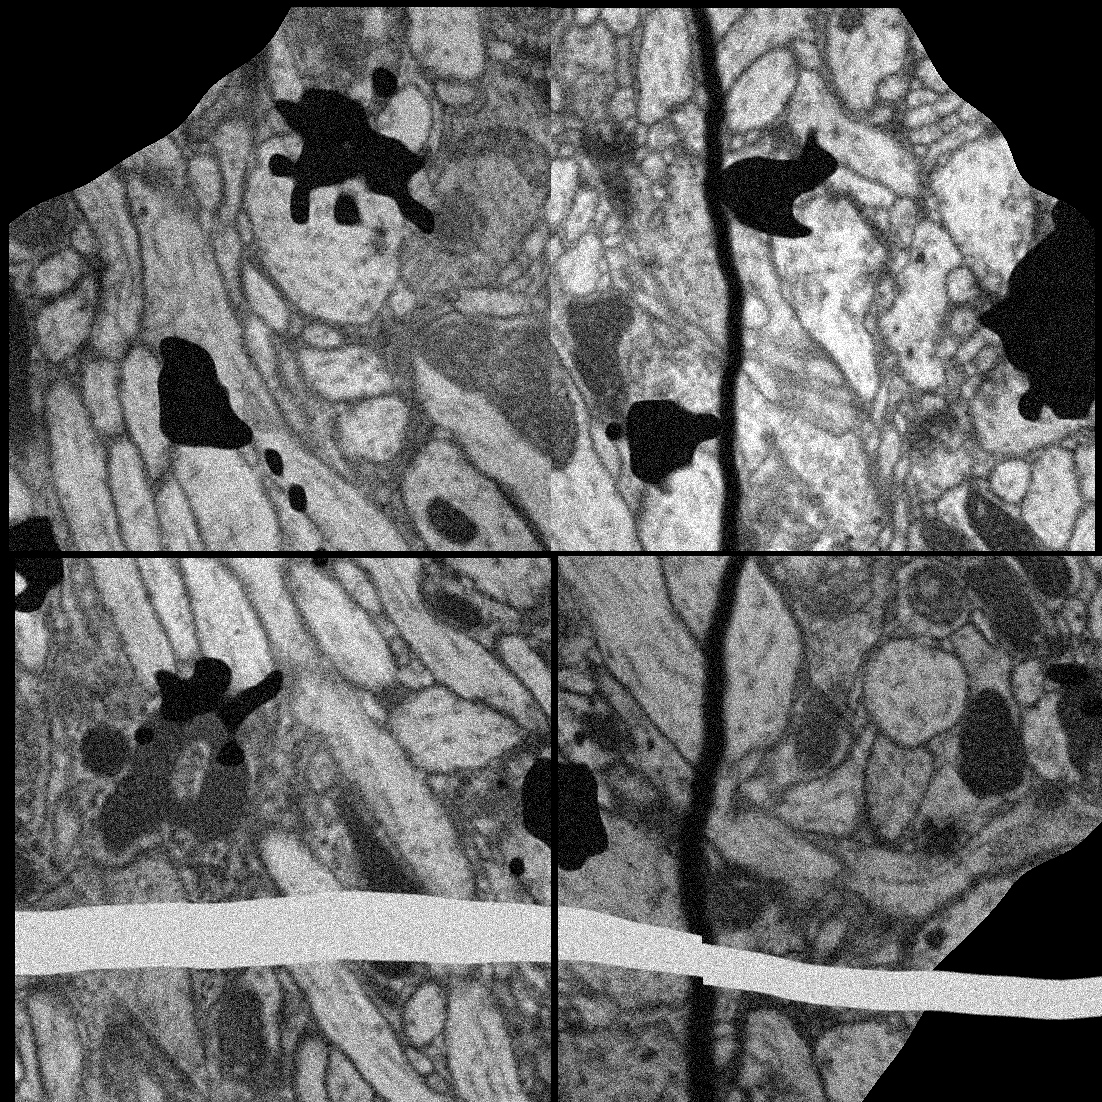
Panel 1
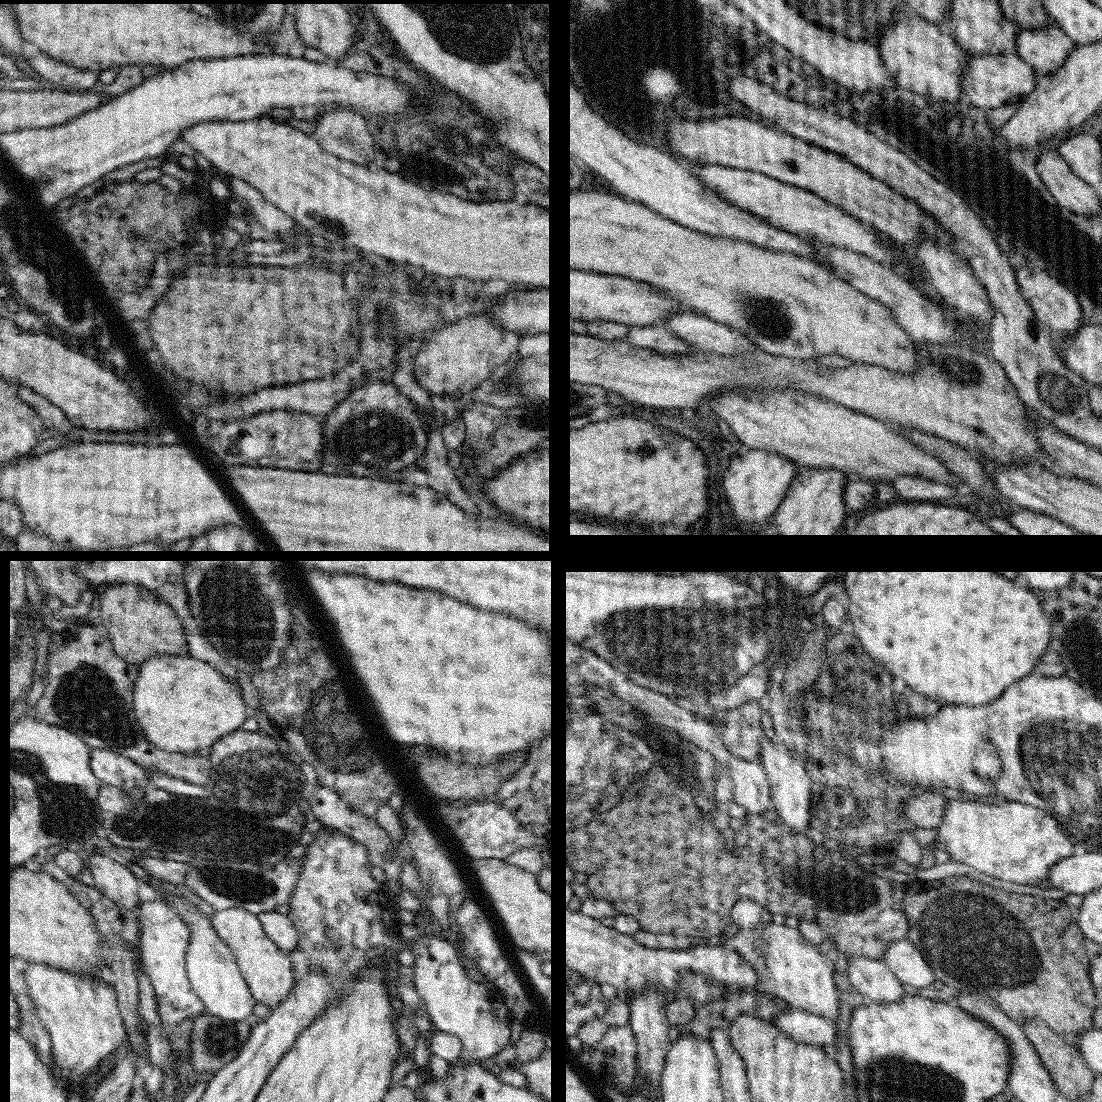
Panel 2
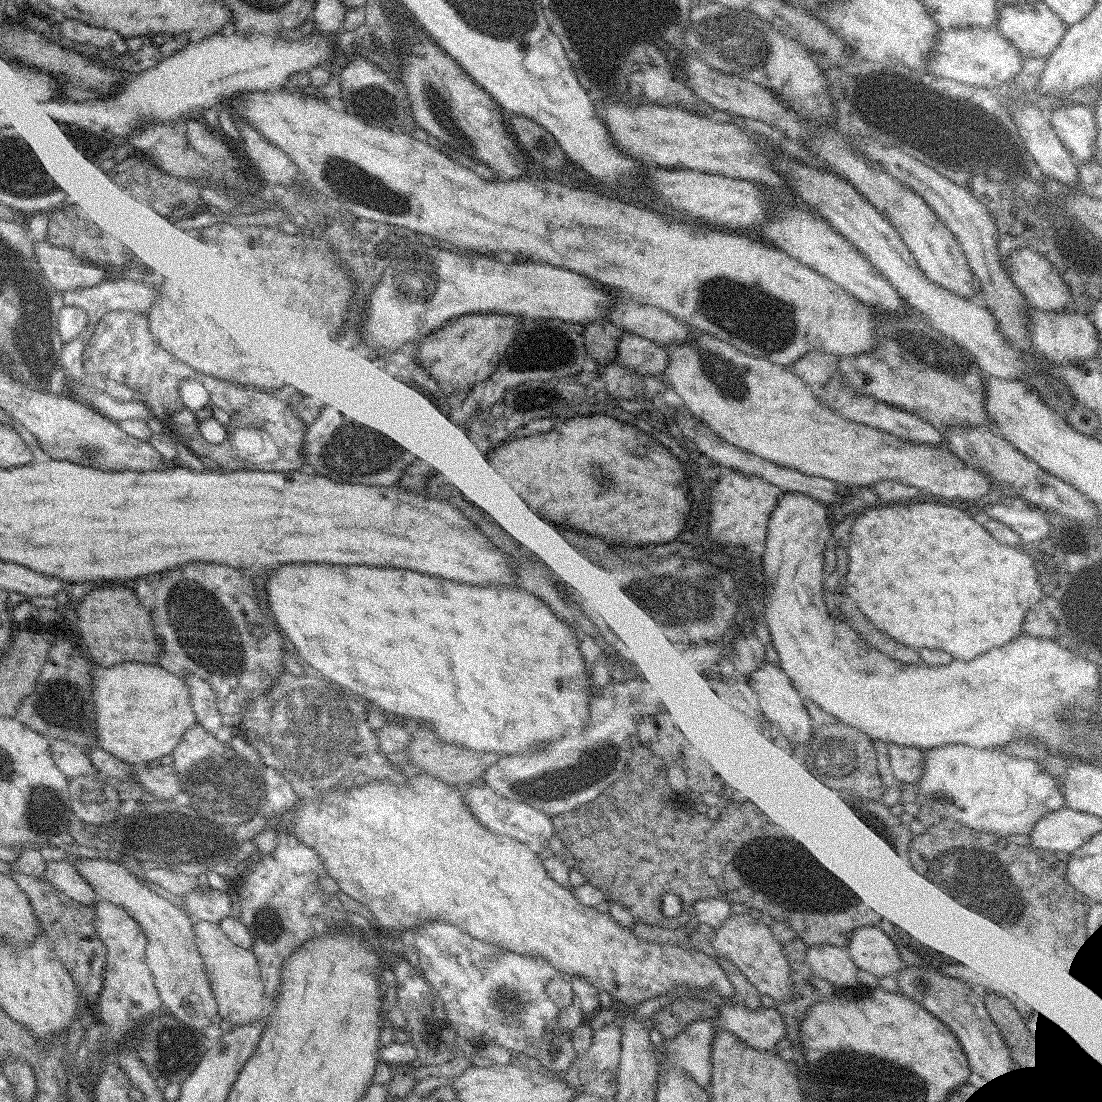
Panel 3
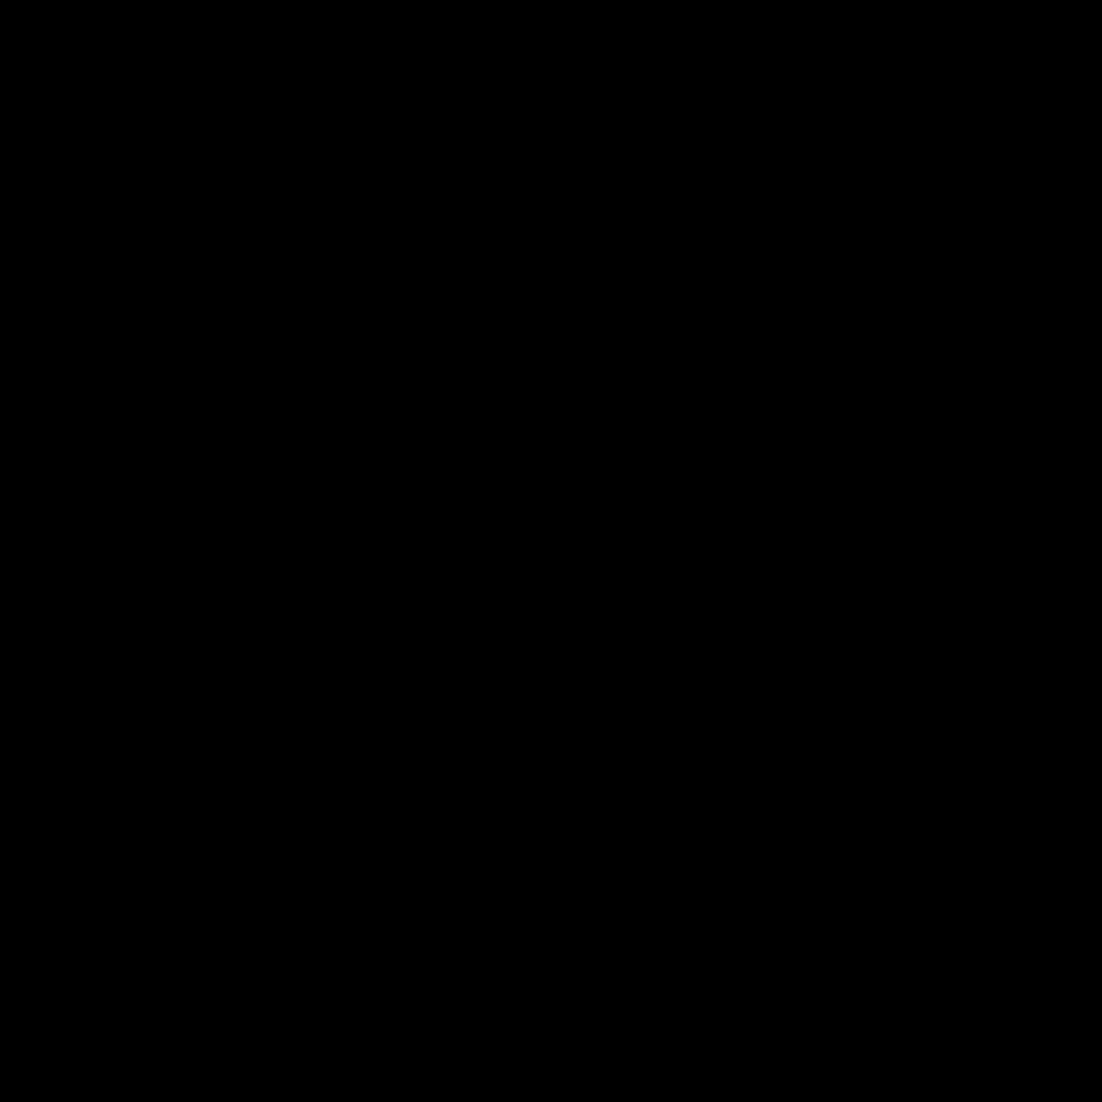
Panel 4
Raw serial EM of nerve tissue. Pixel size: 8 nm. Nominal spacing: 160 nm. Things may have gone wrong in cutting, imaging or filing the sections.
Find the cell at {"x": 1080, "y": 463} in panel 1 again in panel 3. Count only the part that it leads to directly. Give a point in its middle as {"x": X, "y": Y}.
{"x": 177, "y": 967}

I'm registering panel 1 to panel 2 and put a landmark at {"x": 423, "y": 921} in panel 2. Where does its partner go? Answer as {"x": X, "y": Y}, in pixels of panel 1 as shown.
{"x": 900, "y": 397}

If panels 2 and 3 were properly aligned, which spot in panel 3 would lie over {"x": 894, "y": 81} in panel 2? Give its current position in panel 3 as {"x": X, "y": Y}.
{"x": 897, "y": 74}

